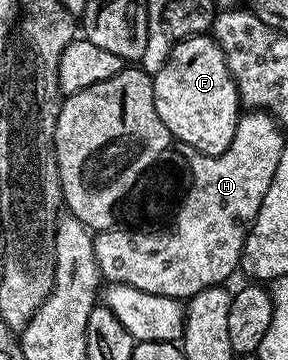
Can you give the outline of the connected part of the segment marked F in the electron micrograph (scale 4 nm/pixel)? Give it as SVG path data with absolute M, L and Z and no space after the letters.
M211 36L188 37L184 41L173 44L168 53L162 71L158 71L152 78L154 87L154 107L158 107L158 119L168 129L173 138L177 137L180 145L189 145L206 155L222 155L226 147L230 147L230 139L234 139L236 124L242 116L240 96L236 90L234 79L228 70L224 52L220 44Z

